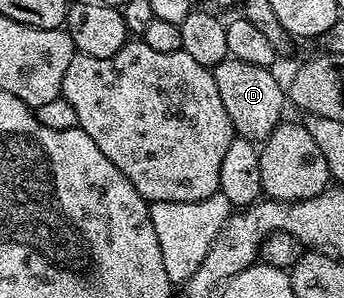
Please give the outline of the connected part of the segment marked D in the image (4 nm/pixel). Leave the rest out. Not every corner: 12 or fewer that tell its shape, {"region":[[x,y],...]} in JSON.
{"region":[[231,56],[212,70],[233,131],[264,143],[285,117],[267,66]]}

